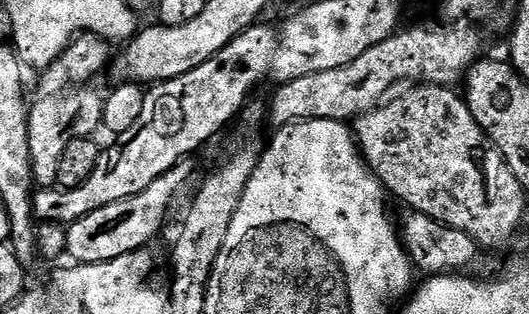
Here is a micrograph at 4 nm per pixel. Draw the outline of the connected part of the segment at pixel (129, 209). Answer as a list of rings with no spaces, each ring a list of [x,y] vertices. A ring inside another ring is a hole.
[[[187,161],[179,162],[173,169],[157,177],[153,185],[141,189],[141,193],[125,197],[121,201],[113,201],[113,205],[105,205],[70,224],[67,227],[66,254],[71,254],[75,263],[100,263],[125,257],[125,253],[144,250],[148,246],[147,242],[162,229],[171,202],[186,185],[187,178],[191,175],[189,164]]]

